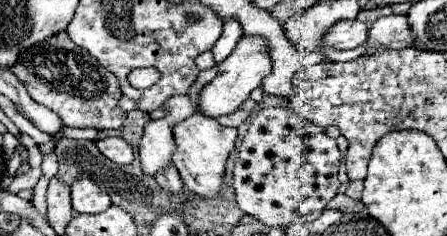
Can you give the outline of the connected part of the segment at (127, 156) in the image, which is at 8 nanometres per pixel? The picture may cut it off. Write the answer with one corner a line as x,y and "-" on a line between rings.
111,136
111,138
97,140
97,148
101,150
101,154
105,154
115,164
129,164
135,158
133,148
123,138
113,138

